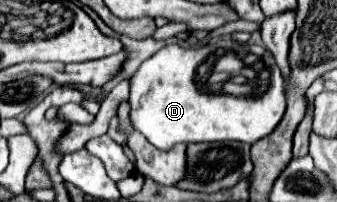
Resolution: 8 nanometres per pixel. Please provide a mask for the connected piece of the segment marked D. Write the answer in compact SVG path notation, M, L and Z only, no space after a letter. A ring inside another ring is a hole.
M178 44L164 46L152 58L142 62L130 80L130 118L150 144L168 150L178 142L246 142L254 144L274 132L286 112L286 96L282 90L280 70L272 68L272 90L264 98L232 96L202 91L196 86L196 70L204 58L214 54L214 46L180 48Z

